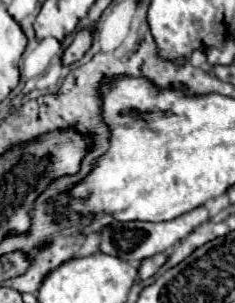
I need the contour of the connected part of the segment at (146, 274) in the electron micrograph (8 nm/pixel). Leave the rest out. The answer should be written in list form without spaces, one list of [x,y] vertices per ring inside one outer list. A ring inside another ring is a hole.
[[[167,252],[155,254],[155,256],[147,258],[147,260],[143,260],[141,266],[139,266],[139,278],[141,278],[141,280],[147,280],[147,278],[155,276],[155,274],[159,272],[159,268],[161,268],[167,260],[169,260],[169,254],[167,254]]]

